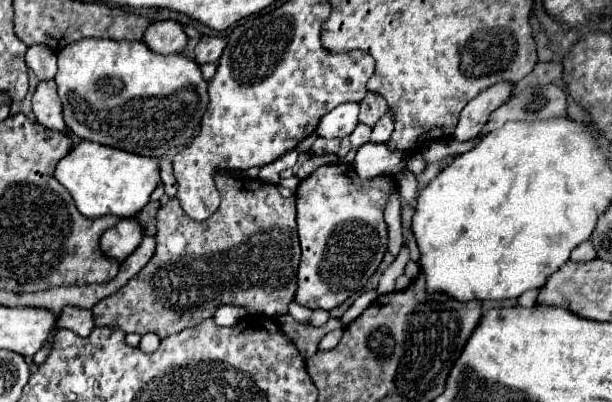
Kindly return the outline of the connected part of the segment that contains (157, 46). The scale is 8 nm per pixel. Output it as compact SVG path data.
M176 20L154 22L144 34L144 44L158 54L184 54L188 34L184 32L184 26Z

